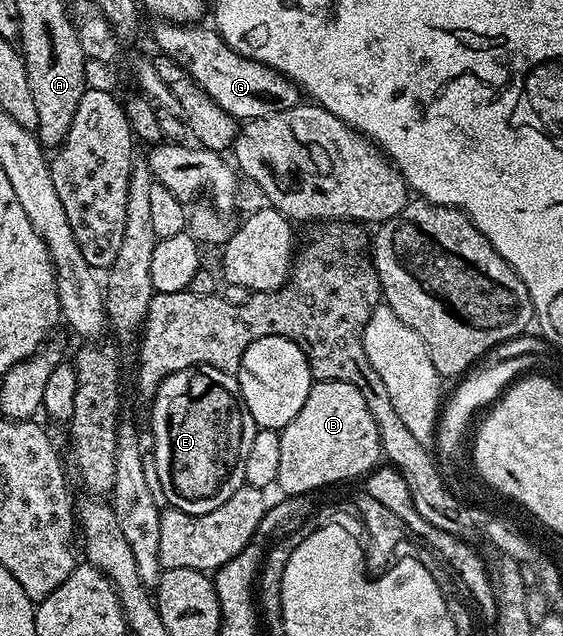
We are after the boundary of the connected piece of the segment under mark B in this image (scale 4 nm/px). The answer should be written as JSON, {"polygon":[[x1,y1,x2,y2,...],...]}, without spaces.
{"polygon":[[337,380,315,381,306,394,306,402,302,402,302,410,294,414,294,418,285,428,279,429,280,445,282,450,278,453,278,478,275,487,281,488,284,496,304,496,315,488,324,488,327,484,336,484,339,480,352,480,363,477,381,463,380,434,370,414,370,406,366,406,366,398,350,386,350,382]]}

